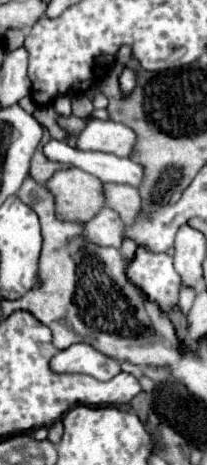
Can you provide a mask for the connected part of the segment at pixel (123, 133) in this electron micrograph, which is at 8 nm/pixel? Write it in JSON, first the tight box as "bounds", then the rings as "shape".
{"bounds":[77,119,135,157],"shape":[[[89,119],[87,127],[77,137],[77,149],[113,153],[117,157],[129,157],[135,145],[135,133],[115,121]]]}

